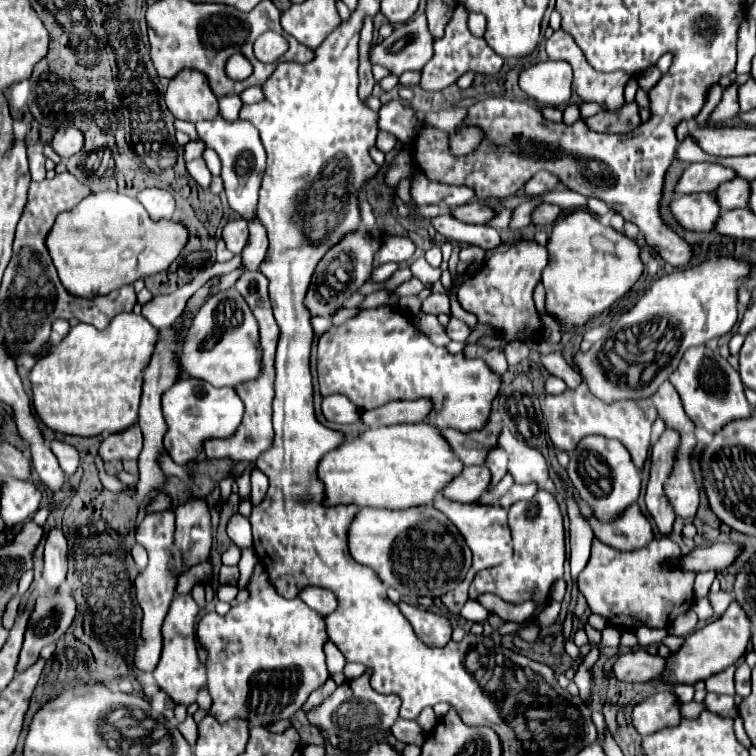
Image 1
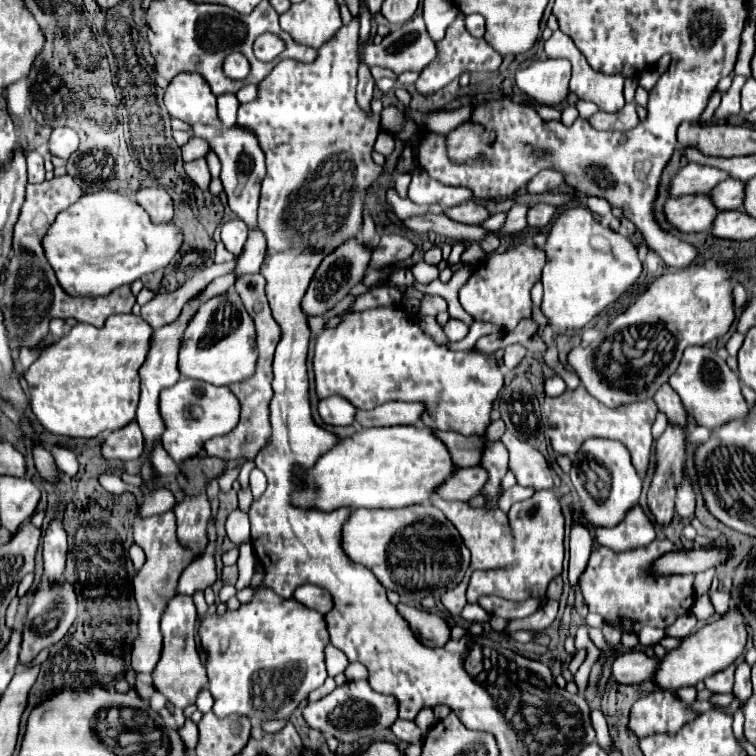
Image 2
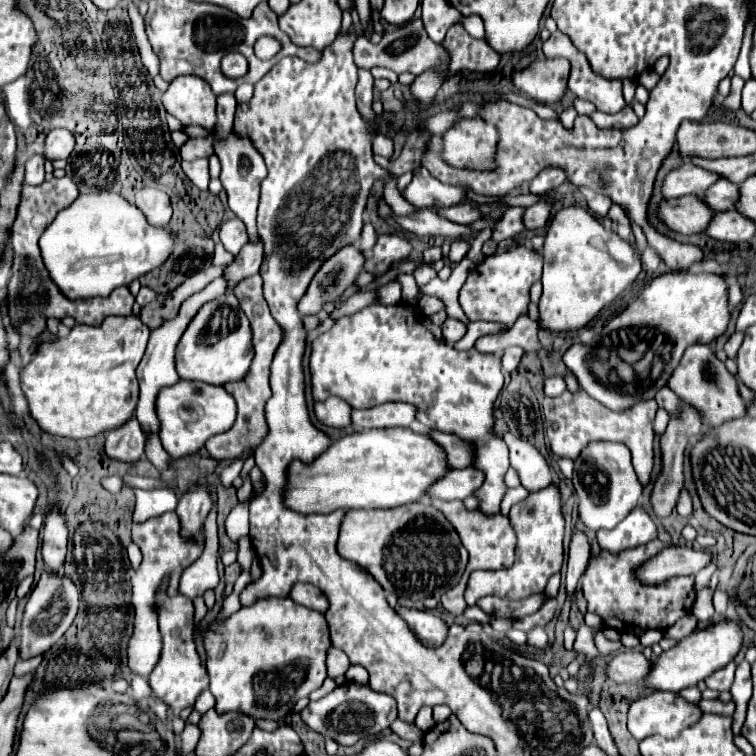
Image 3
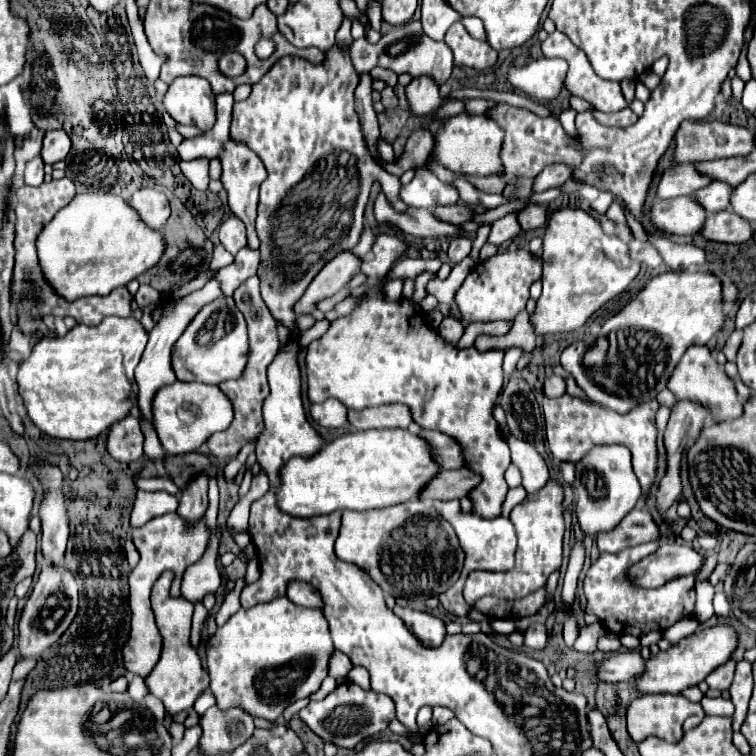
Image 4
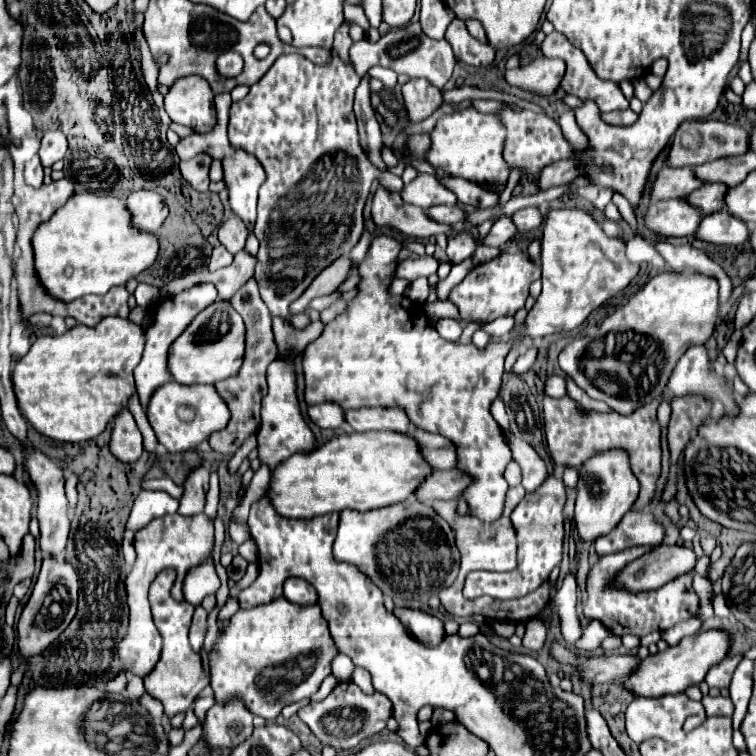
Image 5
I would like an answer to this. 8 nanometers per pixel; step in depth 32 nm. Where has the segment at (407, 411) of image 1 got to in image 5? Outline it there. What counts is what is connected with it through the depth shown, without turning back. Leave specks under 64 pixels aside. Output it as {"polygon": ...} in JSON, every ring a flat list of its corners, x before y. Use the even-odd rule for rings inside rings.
{"polygon":[[358,408,346,410,344,420,356,432,368,430,390,430,390,432,406,432,410,422,400,408]]}

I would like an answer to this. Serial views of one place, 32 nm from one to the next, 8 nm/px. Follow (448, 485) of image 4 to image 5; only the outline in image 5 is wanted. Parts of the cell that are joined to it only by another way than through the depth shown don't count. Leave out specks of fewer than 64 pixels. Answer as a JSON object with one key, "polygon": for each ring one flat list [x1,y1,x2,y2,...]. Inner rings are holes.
{"polygon":[[432,470,428,478,424,478,424,484,420,484,414,492,414,496,420,502,430,500,454,500,460,496,460,492,470,484,470,476,458,472,458,470]]}

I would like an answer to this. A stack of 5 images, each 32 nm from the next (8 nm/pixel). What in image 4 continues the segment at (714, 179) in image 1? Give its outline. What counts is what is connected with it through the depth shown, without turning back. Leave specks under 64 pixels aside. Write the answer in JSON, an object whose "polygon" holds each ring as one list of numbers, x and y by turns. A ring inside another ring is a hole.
{"polygon":[[680,164,676,168,666,168,660,176,656,196,658,198,676,198,690,196,692,192,708,186,712,180,700,176,692,164]]}

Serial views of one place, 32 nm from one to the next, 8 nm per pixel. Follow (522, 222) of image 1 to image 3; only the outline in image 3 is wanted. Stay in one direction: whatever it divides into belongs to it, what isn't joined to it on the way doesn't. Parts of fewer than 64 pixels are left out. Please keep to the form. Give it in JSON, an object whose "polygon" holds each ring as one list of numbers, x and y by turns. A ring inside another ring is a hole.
{"polygon":[[520,206,510,208,510,210,496,222,490,240,502,242,502,240,508,240,508,238,520,234,520,232,524,230,524,226,522,226,522,212,524,212,524,208,520,208]]}

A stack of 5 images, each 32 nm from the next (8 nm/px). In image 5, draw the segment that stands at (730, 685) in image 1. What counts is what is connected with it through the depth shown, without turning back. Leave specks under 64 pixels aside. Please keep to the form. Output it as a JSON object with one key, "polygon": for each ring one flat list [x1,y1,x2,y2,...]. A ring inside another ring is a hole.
{"polygon":[[736,654,732,658,724,658,722,662,714,664,706,674,706,684,709,688,728,688,732,680,732,672,736,670,740,660,742,660,742,654]]}

